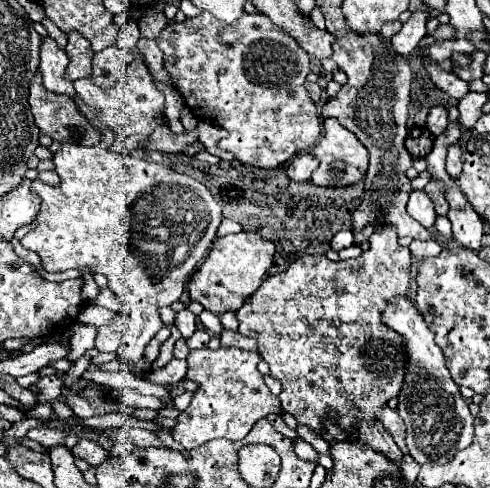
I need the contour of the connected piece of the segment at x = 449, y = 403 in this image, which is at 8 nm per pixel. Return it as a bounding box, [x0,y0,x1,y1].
[382,297,474,463]

